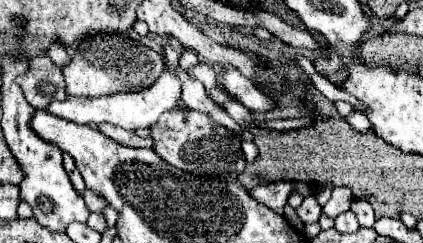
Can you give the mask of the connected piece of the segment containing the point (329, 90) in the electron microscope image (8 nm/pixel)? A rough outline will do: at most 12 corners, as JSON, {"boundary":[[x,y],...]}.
{"boundary":[[300,58],[314,87],[328,100],[346,101],[364,113],[366,106],[354,96],[322,78],[306,58]]}

